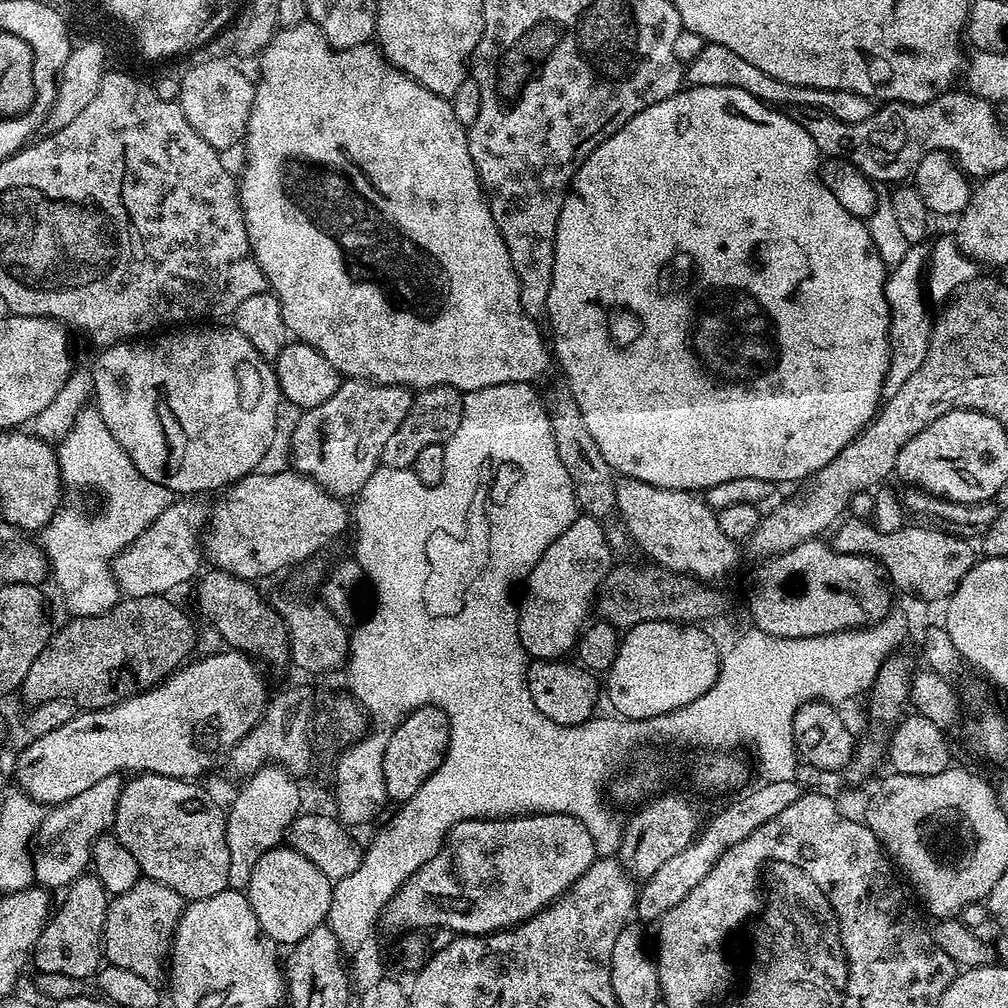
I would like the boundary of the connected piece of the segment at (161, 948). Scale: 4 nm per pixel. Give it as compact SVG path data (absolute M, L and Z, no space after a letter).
M142 878L126 890L108 901L106 922L104 923L104 943L102 956L107 963L122 966L133 974L146 978L146 982L156 984L165 979L166 965L170 960L172 940L176 936L176 927L184 913L186 901L170 886L157 880Z

